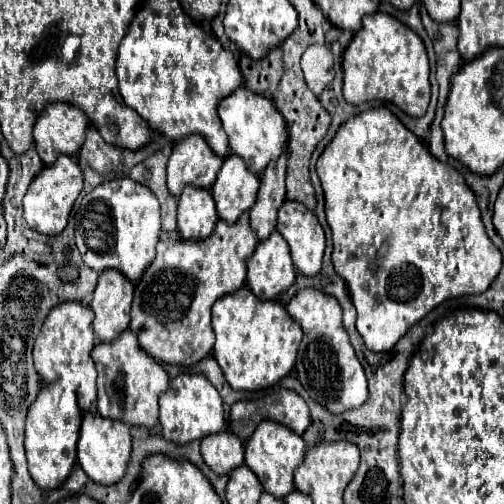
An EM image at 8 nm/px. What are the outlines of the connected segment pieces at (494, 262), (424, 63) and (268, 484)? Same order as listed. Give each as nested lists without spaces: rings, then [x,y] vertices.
[[[386,106],[348,118],[318,158],[316,172],[332,228],[332,264],[348,284],[358,312],[356,330],[370,352],[390,350],[432,308],[448,298],[480,294],[498,276],[502,266],[500,250],[486,236],[476,196],[464,176],[450,164],[436,160]]]
[[[386,12],[364,16],[362,28],[354,34],[342,60],[344,100],[362,104],[368,100],[386,100],[410,116],[422,116],[430,102],[430,68],[424,42],[406,24]]]
[[[264,420],[264,424],[258,424],[256,432],[246,440],[244,452],[246,452],[246,458],[244,458],[246,466],[258,476],[258,480],[262,482],[262,486],[268,494],[280,498],[294,490],[292,472],[304,460],[304,454],[306,454],[306,444],[302,440],[302,436],[296,436],[296,432],[292,432],[284,424]]]

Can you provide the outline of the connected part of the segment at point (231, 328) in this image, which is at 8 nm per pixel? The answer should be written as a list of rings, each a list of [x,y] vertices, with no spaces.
[[[248,286],[240,288],[238,292],[232,292],[228,296],[222,296],[212,306],[212,328],[216,332],[216,344],[214,344],[214,358],[220,364],[228,384],[234,390],[262,390],[278,380],[282,380],[294,366],[298,344],[302,340],[300,324],[288,316],[286,308],[280,306],[274,300],[258,300]]]

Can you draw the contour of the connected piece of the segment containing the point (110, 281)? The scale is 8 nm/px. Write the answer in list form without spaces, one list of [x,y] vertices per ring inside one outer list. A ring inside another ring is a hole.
[[[104,270],[98,276],[94,300],[90,306],[94,310],[92,328],[102,342],[114,340],[128,328],[132,294],[134,286],[122,272]]]

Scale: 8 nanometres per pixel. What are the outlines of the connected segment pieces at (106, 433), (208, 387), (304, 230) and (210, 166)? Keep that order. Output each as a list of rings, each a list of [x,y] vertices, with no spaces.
[[[86,412],[78,438],[78,462],[82,470],[98,484],[114,484],[126,472],[126,464],[130,460],[130,440],[132,436],[128,424],[102,418],[98,412]]]
[[[180,374],[160,396],[160,426],[162,436],[178,444],[200,440],[204,434],[224,430],[224,410],[220,394],[202,374]]]
[[[286,200],[278,210],[276,230],[288,242],[294,266],[304,276],[314,276],[320,272],[324,256],[324,230],[304,204]]]
[[[190,134],[172,148],[168,160],[168,188],[174,196],[180,196],[186,184],[210,188],[222,164],[224,158],[216,156],[200,134]]]

